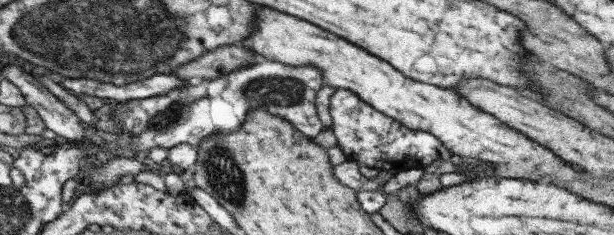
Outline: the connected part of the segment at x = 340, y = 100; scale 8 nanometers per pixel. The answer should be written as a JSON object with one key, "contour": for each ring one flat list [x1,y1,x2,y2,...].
{"contour":[[336,89,331,95,329,104,333,120,331,127,337,138,337,144,347,160,359,166,377,168,379,171,399,172,410,168,428,167,438,158,455,162,455,155,436,136,405,127,401,122,369,106,369,103,351,90]]}

